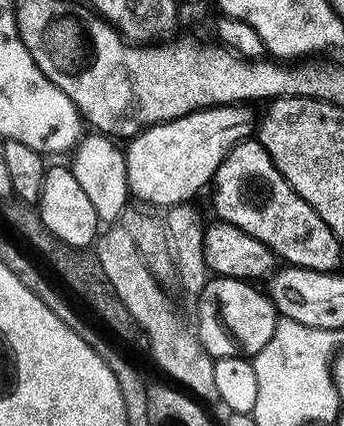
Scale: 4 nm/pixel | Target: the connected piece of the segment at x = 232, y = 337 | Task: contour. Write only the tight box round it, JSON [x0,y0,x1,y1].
[195,279,279,361]

